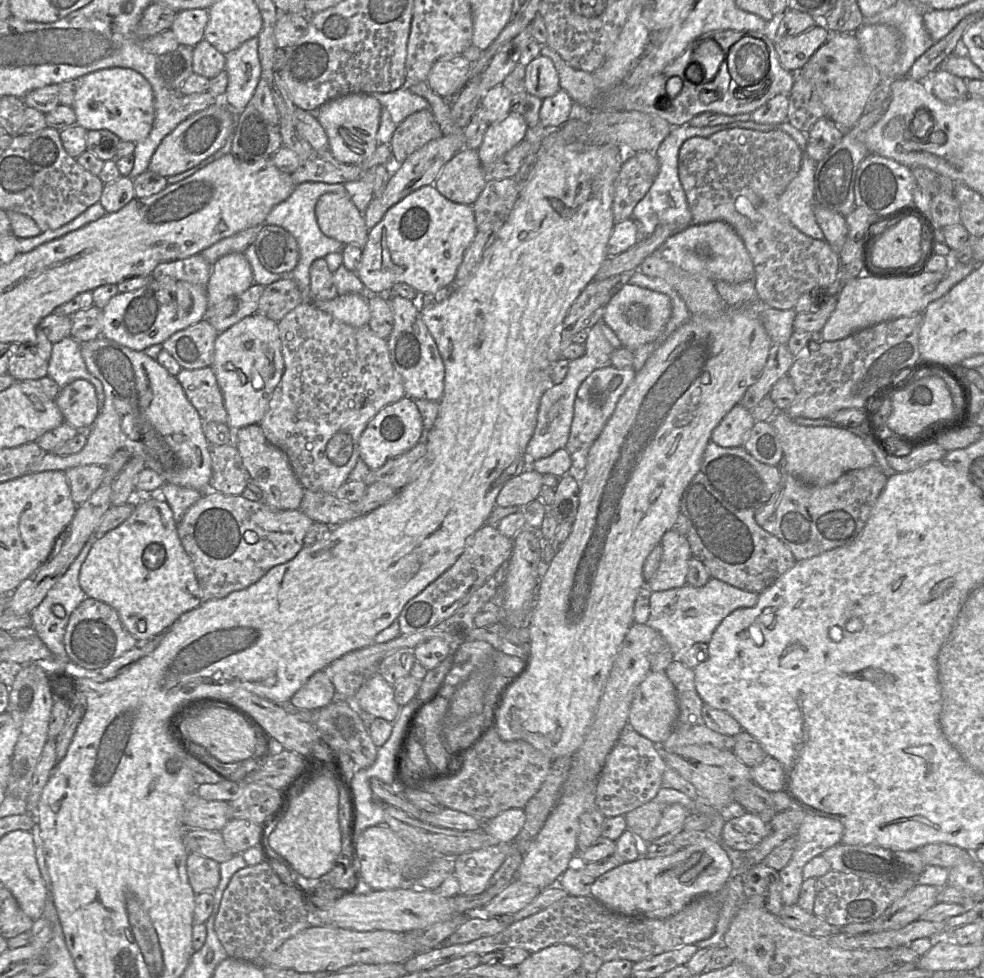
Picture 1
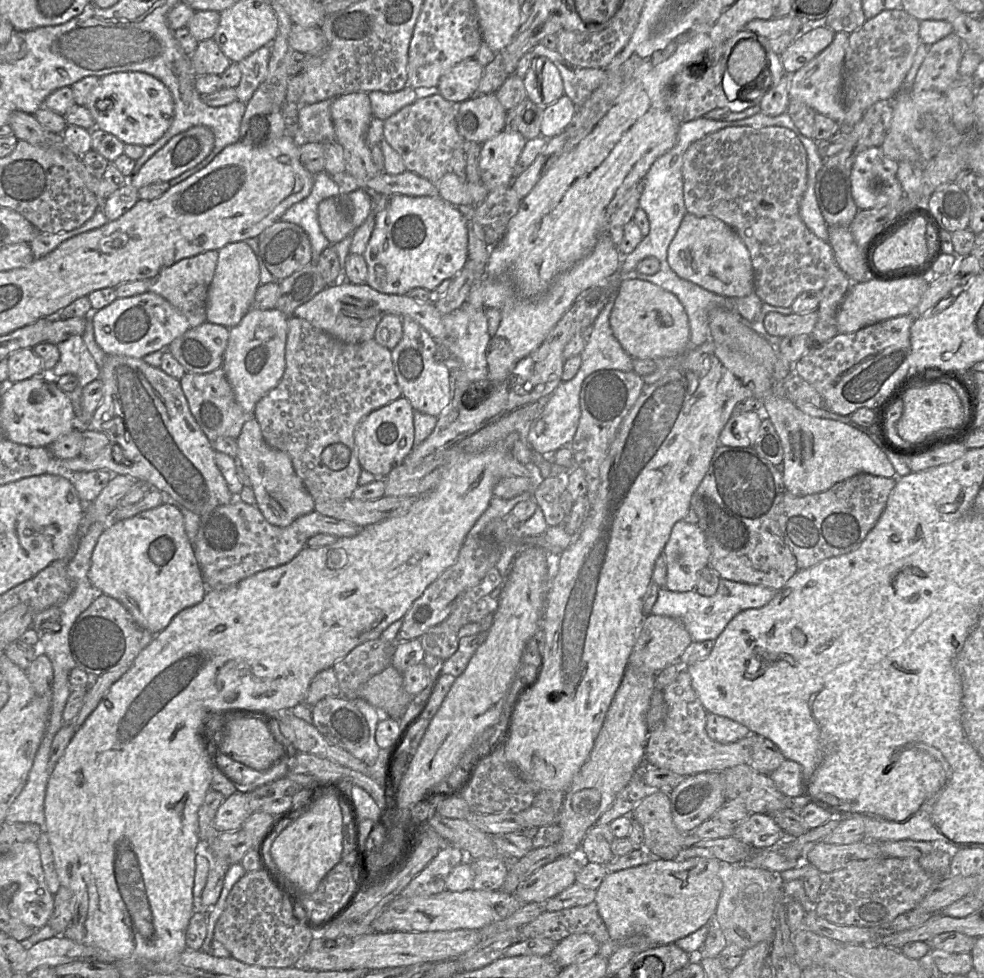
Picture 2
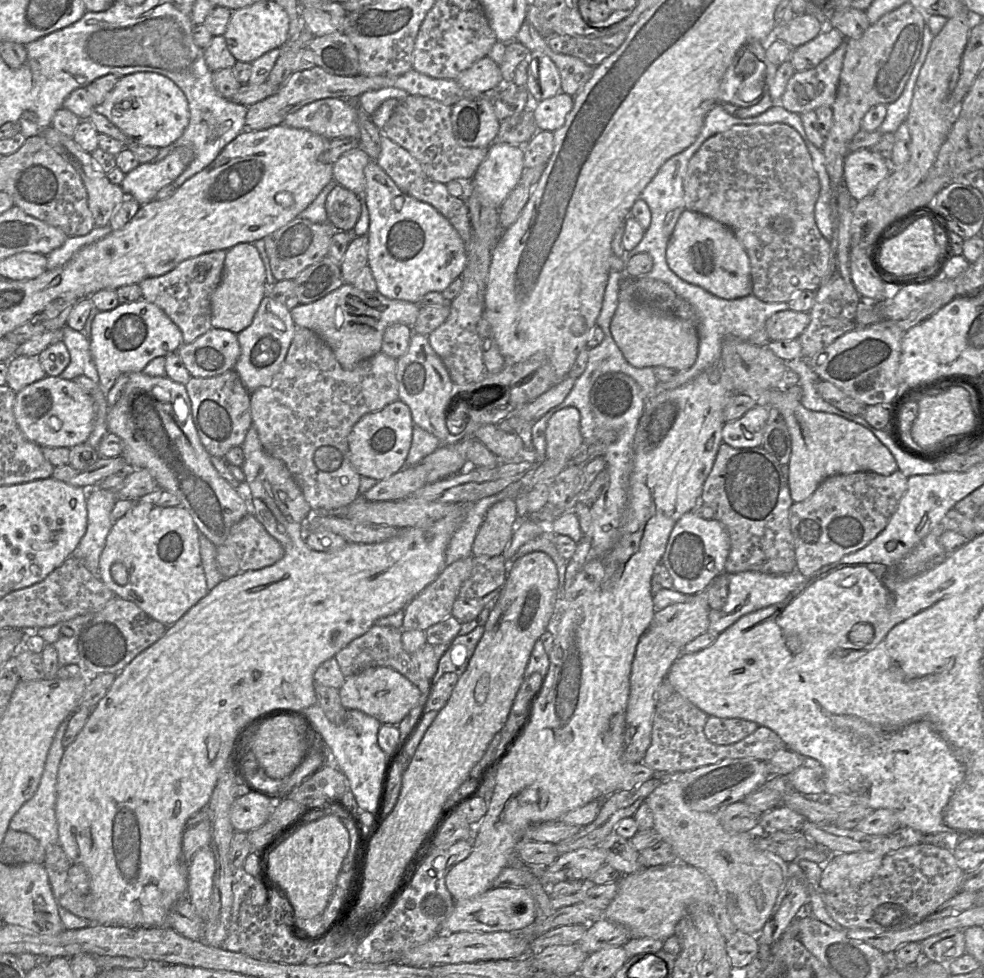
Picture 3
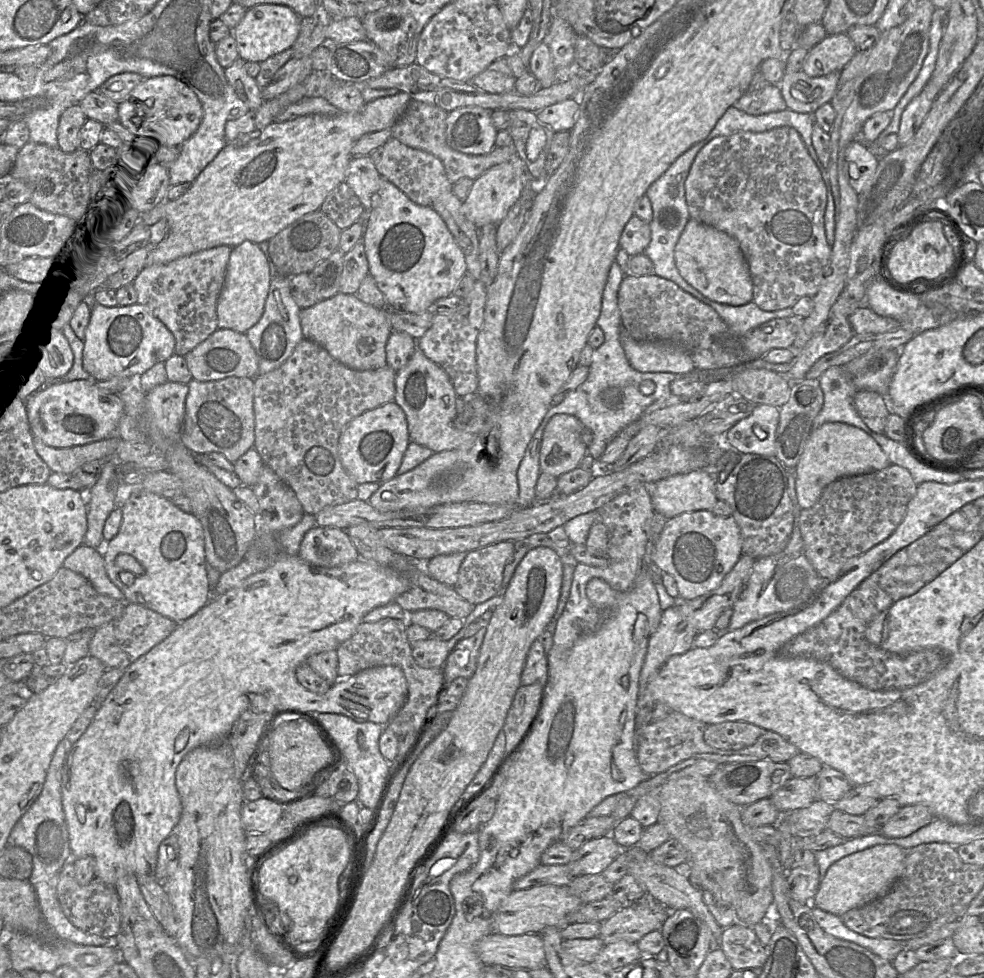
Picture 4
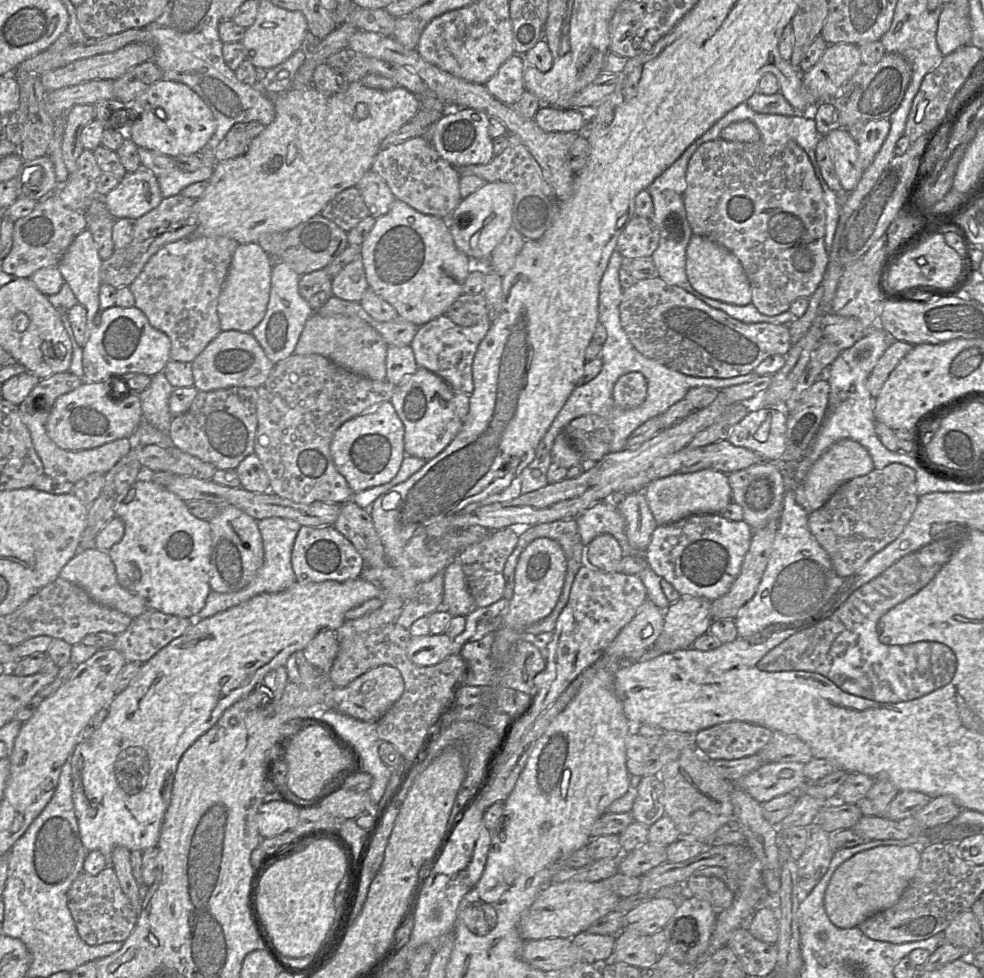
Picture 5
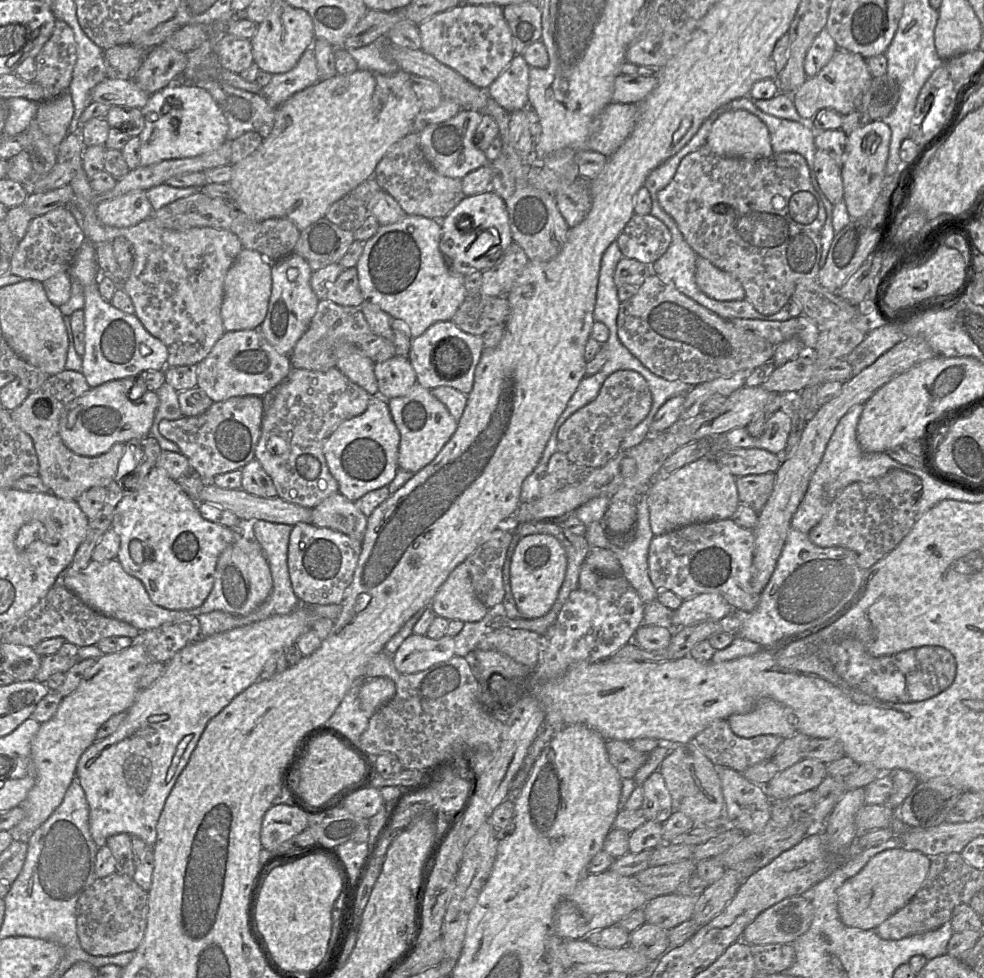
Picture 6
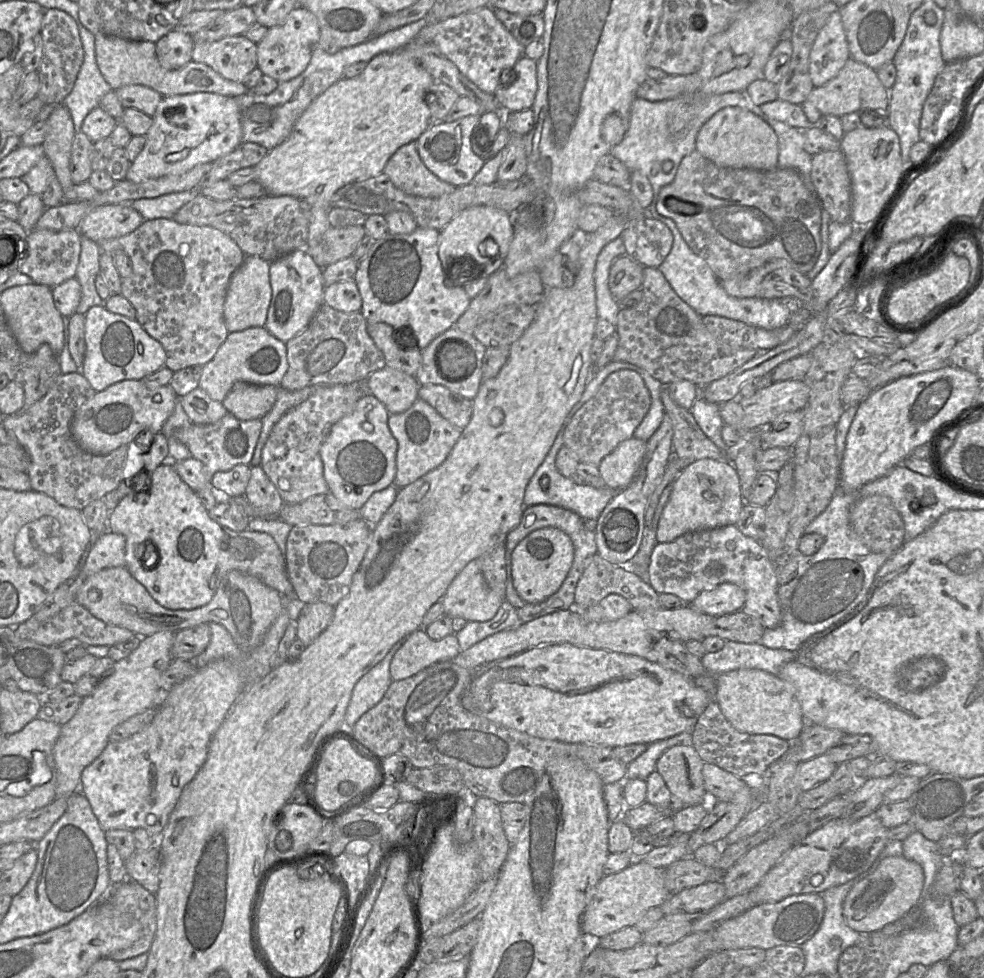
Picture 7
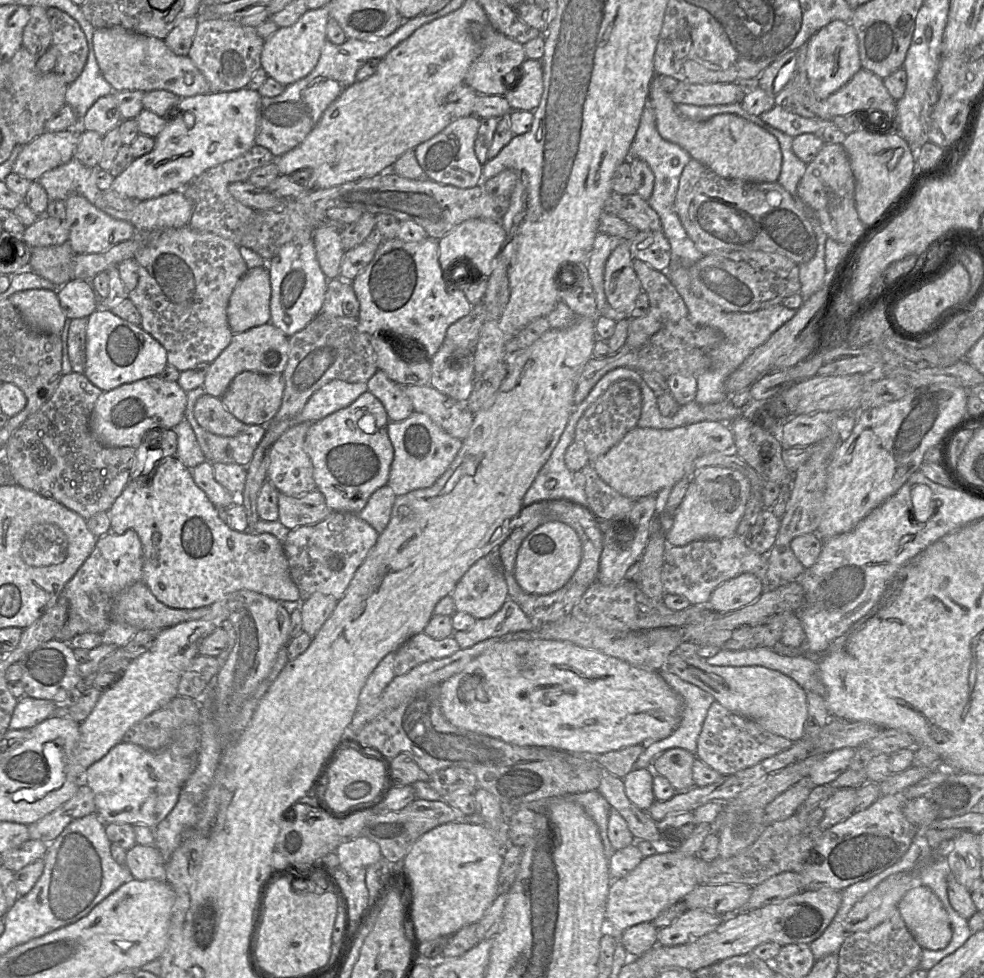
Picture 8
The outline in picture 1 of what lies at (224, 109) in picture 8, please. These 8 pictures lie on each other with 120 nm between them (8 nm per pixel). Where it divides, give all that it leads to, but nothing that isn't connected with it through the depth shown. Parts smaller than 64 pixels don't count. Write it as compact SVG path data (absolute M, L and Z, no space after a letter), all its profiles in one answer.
M112 67L91 72L80 79L71 105L79 126L87 131L106 129L122 141L137 143L148 136L154 122L154 94L150 83L139 72Z

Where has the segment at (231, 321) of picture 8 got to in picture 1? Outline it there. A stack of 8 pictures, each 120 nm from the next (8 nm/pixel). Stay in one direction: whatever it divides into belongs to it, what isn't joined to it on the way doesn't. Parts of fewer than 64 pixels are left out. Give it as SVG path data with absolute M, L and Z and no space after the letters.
M244 253L222 256L212 266L207 285L208 308L229 297L242 294L253 283L252 269Z

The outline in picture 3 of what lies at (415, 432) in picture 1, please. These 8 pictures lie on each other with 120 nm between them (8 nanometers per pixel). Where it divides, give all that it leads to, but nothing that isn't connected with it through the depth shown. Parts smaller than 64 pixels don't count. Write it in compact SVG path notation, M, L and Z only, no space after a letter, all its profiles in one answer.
M399 399L383 409L365 414L348 435L349 460L361 477L381 481L405 467L414 424L409 407Z

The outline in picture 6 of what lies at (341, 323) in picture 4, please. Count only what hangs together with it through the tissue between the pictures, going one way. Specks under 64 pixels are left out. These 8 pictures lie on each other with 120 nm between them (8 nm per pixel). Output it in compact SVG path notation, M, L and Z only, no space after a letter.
M348 342L338 344L334 349L336 368L352 382L371 396L378 395L378 383L374 373L375 363L356 345Z

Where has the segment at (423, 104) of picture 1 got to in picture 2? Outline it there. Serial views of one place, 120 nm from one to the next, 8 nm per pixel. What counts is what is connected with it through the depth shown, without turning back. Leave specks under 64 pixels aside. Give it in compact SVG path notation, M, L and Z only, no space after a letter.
M409 85L397 92L371 91L368 96L372 114L384 121L403 107L414 103L422 96L422 92L429 91L429 89L414 89Z

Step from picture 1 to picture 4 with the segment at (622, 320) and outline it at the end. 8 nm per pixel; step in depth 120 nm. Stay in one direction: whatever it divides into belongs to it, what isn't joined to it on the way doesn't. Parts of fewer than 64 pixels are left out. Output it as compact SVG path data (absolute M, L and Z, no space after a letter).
M622 330L621 344L631 366L639 372L671 372L678 375L695 370L688 352L667 342L638 341Z

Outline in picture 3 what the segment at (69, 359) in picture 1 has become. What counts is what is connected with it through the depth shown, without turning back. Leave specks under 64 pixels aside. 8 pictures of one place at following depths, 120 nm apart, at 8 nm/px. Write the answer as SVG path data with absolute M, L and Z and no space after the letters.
M64 326L62 341L70 354L70 363L59 375L63 380L72 380L77 376L86 376L98 383L99 377L90 353L90 342L82 331Z

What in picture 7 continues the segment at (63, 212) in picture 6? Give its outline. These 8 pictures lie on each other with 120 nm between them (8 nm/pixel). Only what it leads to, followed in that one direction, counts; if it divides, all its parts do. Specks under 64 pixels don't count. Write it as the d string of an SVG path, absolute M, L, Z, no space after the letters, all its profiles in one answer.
M34 228L28 233L26 242L27 256L18 271L29 276L34 284L53 288L75 277L81 252L81 234L78 229L51 231Z

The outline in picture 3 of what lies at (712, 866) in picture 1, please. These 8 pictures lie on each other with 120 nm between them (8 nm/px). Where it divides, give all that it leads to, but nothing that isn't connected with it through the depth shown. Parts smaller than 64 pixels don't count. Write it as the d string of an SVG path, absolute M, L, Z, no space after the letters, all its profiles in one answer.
M679 861L668 865L647 867L633 874L622 875L617 884L617 894L604 910L603 917L627 928L632 938L649 937L664 942L674 934L675 926L687 914L690 902L700 901L711 907L716 898L715 883L702 870Z

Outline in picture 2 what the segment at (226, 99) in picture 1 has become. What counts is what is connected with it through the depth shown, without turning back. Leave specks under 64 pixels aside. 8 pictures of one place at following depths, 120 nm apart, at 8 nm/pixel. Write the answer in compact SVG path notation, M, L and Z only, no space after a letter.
M272 43L265 45L238 62L241 80L236 89L237 100L247 104L252 95L265 80L272 52Z

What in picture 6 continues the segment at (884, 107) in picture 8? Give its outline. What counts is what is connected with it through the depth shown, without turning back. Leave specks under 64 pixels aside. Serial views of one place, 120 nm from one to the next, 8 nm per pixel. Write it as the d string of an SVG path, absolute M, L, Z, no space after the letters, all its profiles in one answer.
M837 49L828 64L816 76L807 78L794 93L794 105L804 119L814 118L821 109L831 109L845 116L859 109L862 96L869 88L872 79L864 57L847 50Z

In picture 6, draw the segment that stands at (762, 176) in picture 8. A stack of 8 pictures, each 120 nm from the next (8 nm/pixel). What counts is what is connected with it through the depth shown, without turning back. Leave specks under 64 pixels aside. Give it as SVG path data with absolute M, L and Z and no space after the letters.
M746 110L721 114L712 125L706 145L723 157L757 160L773 155L767 126Z

